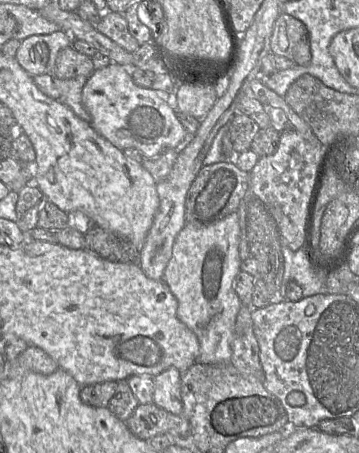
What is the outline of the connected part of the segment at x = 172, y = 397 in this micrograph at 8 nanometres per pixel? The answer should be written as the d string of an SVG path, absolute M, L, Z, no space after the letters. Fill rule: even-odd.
M169 367L154 376L153 381L153 403L174 415L181 414L183 411L181 372L175 367Z

